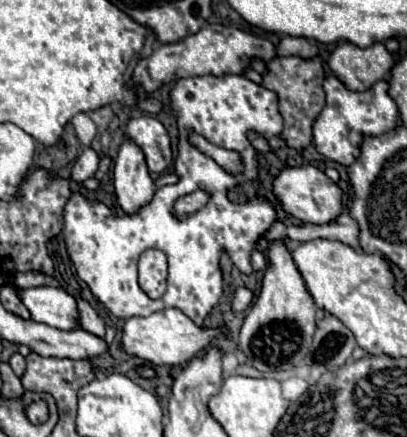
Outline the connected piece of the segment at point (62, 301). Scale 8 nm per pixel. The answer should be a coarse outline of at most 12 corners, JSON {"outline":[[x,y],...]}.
{"outline":[[57,287],[17,289],[31,319],[77,325],[77,301]]}

